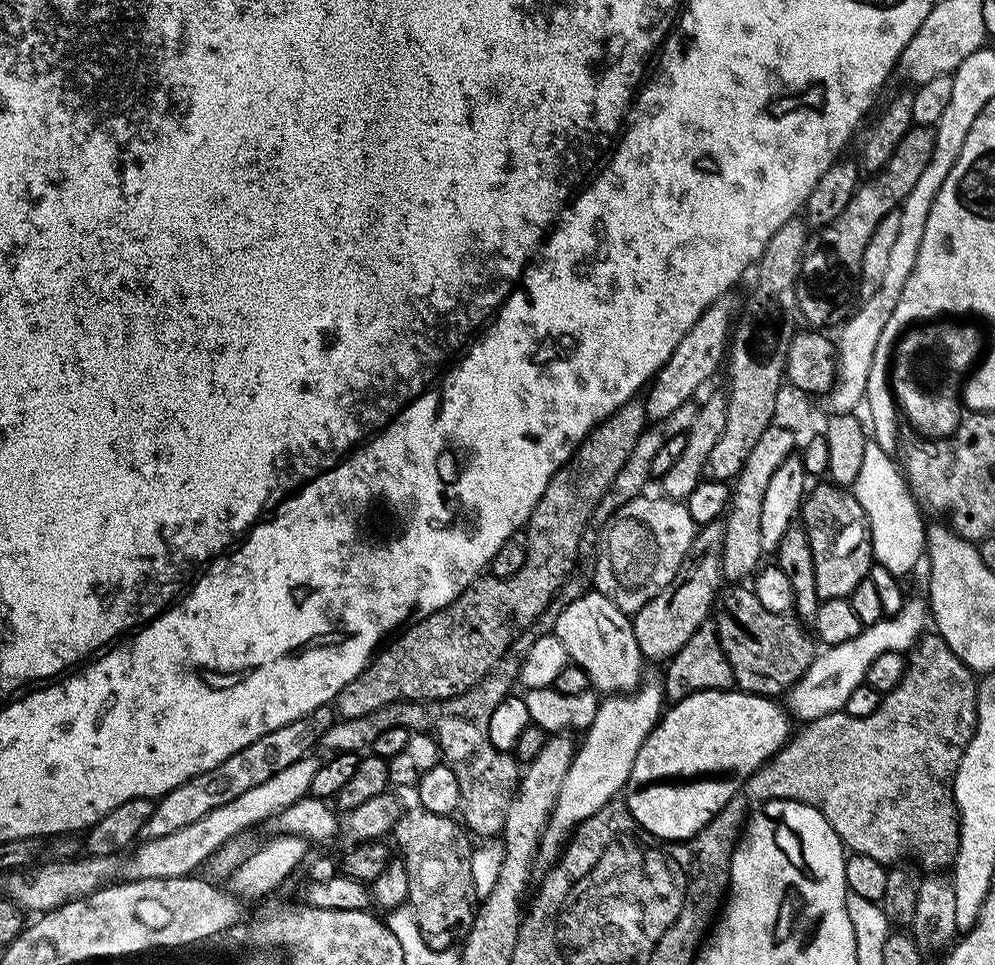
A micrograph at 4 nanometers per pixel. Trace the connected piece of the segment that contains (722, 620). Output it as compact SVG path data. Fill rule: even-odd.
M736 586L733 592L719 597L714 605L714 623L734 670L735 687L755 696L776 698L804 677L806 670L818 655L818 644L804 633L805 625L795 615L770 614L758 602L755 591Z

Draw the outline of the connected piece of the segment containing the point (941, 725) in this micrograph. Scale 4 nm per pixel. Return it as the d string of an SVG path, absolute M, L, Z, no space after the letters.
M925 634L920 637L915 648L907 653L908 665L902 674L902 682L894 686L894 690L883 693L878 710L866 718L854 718L844 711L831 712L822 718L814 718L807 721L800 729L793 731L788 737L787 744L772 755L760 769L757 770L749 780L744 783L743 795L749 801L763 802L765 800L797 800L803 804L808 804L811 808L816 808L830 822L834 834L838 834L841 844L849 853L857 852L866 854L866 858L874 858L874 862L882 862L886 866L895 865L903 856L908 856L913 852L916 855L915 863L924 870L944 870L951 865L956 851L958 850L958 838L960 837L960 813L956 810L956 800L952 797L952 785L946 779L947 774L955 773L956 767L960 764L960 759L964 753L964 748L970 742L970 738L976 729L976 685L977 677L972 669L956 657L954 650L946 646L944 639L938 634Z

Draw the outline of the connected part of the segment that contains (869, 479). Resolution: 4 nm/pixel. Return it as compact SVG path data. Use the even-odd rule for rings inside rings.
M874 442L866 446L858 478L850 486L853 496L858 498L872 531L872 555L879 567L890 570L897 578L916 568L916 563L926 556L926 520L920 517L921 505L912 495L901 465L894 461L893 453L882 450Z

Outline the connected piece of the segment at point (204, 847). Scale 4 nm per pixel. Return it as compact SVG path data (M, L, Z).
M309 754L294 762L294 766L278 770L274 778L266 778L266 782L246 790L240 797L226 802L226 806L217 806L215 810L210 810L210 814L198 818L198 822L182 826L182 830L174 830L174 834L166 834L166 838L145 839L144 845L141 843L131 853L133 856L128 864L127 879L178 878L193 875L200 870L196 868L202 867L203 864L205 867L224 844L237 839L242 834L239 832L246 831L262 820L271 821L282 810L294 806L294 802L305 799L311 793L314 774L318 774L321 766L321 761L315 760L314 757L315 755Z

